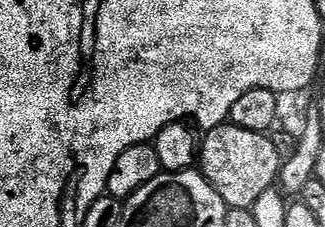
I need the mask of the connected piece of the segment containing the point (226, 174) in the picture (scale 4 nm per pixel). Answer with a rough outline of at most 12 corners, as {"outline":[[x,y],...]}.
{"outline":[[231,122],[199,144],[199,170],[230,208],[278,183],[283,154]]}

